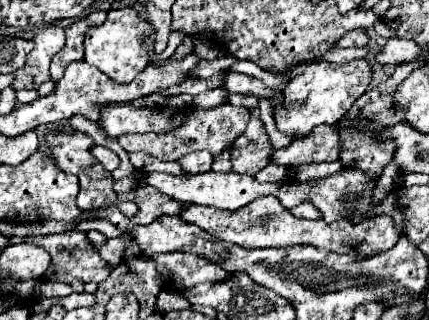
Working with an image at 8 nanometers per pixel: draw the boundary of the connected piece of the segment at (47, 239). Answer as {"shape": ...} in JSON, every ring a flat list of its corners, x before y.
{"shape":[[83,232,29,236,27,242,43,246,51,254,53,278,47,278,49,282,71,284,78,279,98,284,110,275,109,265,99,258,97,248,83,238]]}

